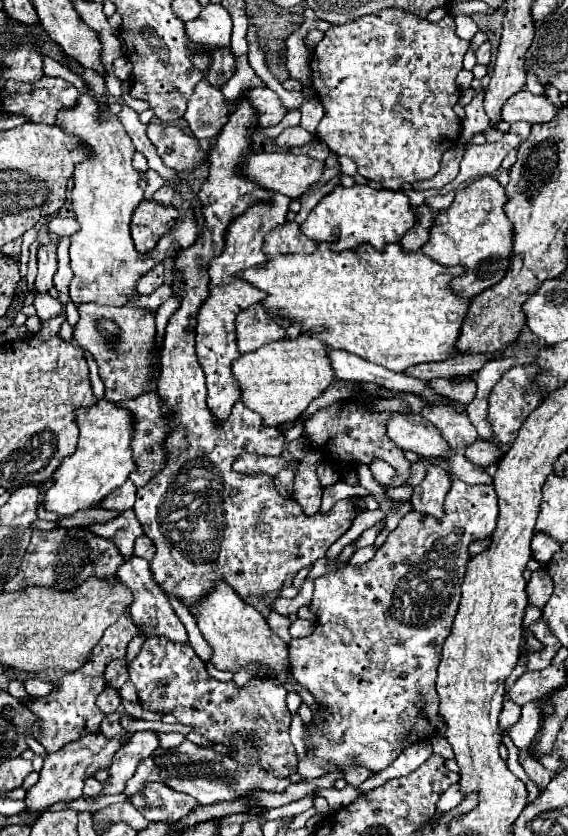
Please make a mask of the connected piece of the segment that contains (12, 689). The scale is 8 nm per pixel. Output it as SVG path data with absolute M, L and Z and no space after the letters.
M11 679L8 692L19 700L28 700L31 696L26 692L25 687L22 682L17 679Z

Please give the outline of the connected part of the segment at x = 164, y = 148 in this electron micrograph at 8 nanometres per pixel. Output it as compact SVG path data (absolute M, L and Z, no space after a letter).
M148 124L148 138L156 146L164 164L178 172L198 168L202 164L204 150L198 146L198 140L178 126Z

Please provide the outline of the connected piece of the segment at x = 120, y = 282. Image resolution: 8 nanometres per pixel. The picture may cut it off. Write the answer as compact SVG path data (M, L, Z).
M64 54L60 64L86 82L86 92L78 96L76 106L60 110L56 126L80 138L90 148L88 158L74 168L72 208L80 230L70 236L70 266L74 272L74 278L70 282L70 298L74 304L96 302L102 306L124 306L132 298L132 294L136 294L138 278L146 274L156 262L164 260L172 244L188 248L196 242L196 220L192 210L188 210L180 224L172 232L166 233L151 252L142 254L134 248L130 236L130 218L134 208L144 198L144 190L140 188L144 172L132 166L132 158L136 152L134 144L124 130L120 118L108 110L106 102L98 102L98 96L108 94L102 74L84 68L74 58L68 58Z

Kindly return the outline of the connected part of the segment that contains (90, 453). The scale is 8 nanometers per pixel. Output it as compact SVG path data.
M100 400L90 408L78 408L76 424L80 430L78 446L72 456L66 456L52 474L50 486L44 490L44 508L56 514L74 514L78 510L100 508L100 502L116 488L120 488L128 474L136 468L130 450L132 416L114 402Z

